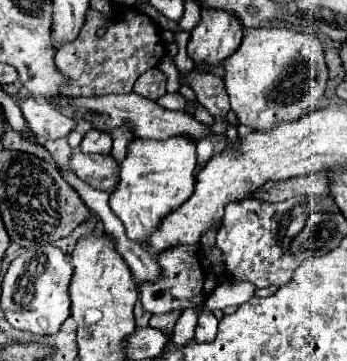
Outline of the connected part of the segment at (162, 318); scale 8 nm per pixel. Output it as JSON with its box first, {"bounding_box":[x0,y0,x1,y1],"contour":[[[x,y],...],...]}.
{"bounding_box":[149,311,180,336],"contour":[[[172,311],[166,314],[152,315],[149,324],[151,324],[153,328],[159,328],[159,330],[167,332],[167,334],[171,336],[171,334],[173,334],[173,326],[175,326],[175,322],[177,322],[180,314],[180,311]]]}

